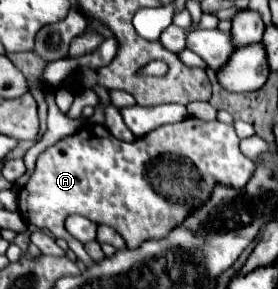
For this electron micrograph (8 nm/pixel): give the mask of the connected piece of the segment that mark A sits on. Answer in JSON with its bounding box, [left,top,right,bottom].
[18,117,256,267]

